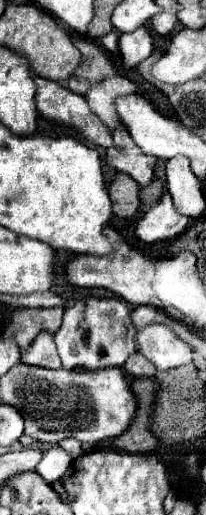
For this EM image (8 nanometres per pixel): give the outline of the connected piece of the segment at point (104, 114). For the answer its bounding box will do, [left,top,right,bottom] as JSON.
[84,76,136,130]

